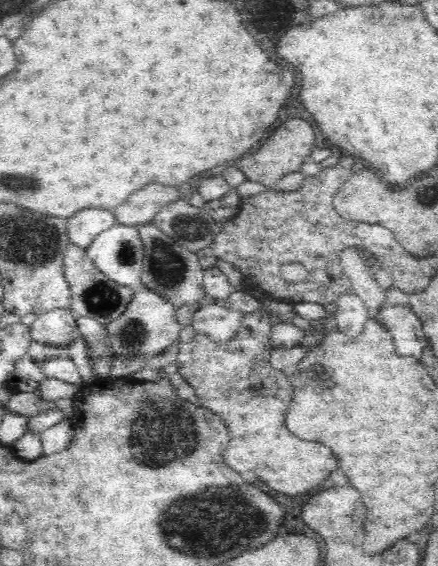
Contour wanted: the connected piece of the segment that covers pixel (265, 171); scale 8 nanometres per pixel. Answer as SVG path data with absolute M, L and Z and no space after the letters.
M301 118L289 119L284 123L278 123L268 137L259 145L247 152L247 156L241 156L235 160L239 170L242 170L249 181L260 182L268 188L272 188L287 174L301 170L313 150L315 142L315 127L307 120Z

